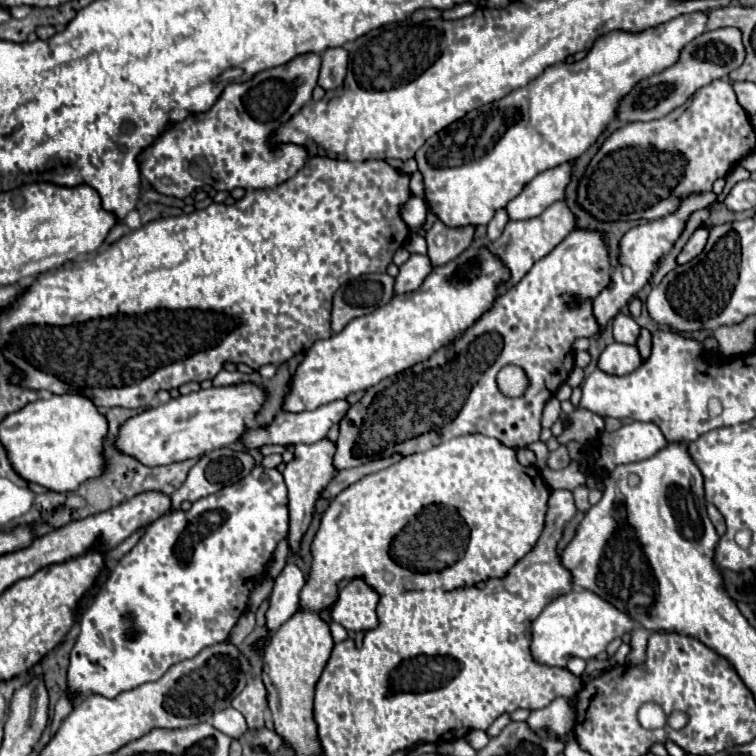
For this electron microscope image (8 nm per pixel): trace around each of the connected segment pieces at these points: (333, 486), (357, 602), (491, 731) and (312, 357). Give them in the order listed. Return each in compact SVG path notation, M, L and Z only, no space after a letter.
M390 456L388 460L372 460L372 464L362 464L360 468L350 468L350 470L340 470L336 472L336 476L330 480L330 484L322 490L322 498L326 500L332 500L334 496L338 496L344 488L348 488L350 484L358 482L360 478L364 478L366 474L372 474L372 472L378 472L382 468L388 468L390 464L398 462L402 456Z
M352 580L340 590L338 602L332 606L332 620L340 622L346 630L368 632L378 626L376 606L378 594L362 580Z
M500 714L492 724L490 724L490 728L486 730L486 734L492 738L492 736L498 736L500 734L500 730L506 726L510 722L510 714Z
M474 242L456 260L436 266L416 292L394 296L376 312L348 322L342 332L314 342L288 384L282 412L300 414L316 410L426 360L440 344L448 344L452 336L460 336L464 328L470 328L492 306L492 300L500 296L496 292L500 280L508 280L508 272L500 268L500 260L488 256L484 244Z

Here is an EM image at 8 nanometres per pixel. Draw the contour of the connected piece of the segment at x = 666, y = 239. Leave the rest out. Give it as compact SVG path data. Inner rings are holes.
M714 192L688 194L680 200L678 208L672 214L652 220L652 222L646 222L646 224L640 224L640 226L634 226L622 236L622 240L618 244L618 266L614 268L614 272L610 276L610 284L600 292L600 296L596 298L596 304L594 304L594 316L600 324L600 328L604 328L606 322L612 320L612 316L616 316L630 302L630 298L650 282L658 262L670 252L670 248L674 246L678 236L684 232L684 226L686 226L690 214L710 206L714 200L716 200Z

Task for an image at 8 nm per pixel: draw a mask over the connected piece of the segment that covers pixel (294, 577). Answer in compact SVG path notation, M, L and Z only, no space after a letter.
M288 564L282 574L276 578L272 594L270 594L270 608L266 612L266 630L276 632L294 612L300 610L300 588L304 586L306 578L304 572Z

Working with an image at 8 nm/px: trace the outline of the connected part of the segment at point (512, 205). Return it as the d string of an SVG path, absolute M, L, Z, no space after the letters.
M572 162L560 164L528 182L518 196L506 204L510 220L528 220L540 216L550 204L564 198L564 188L570 182Z

